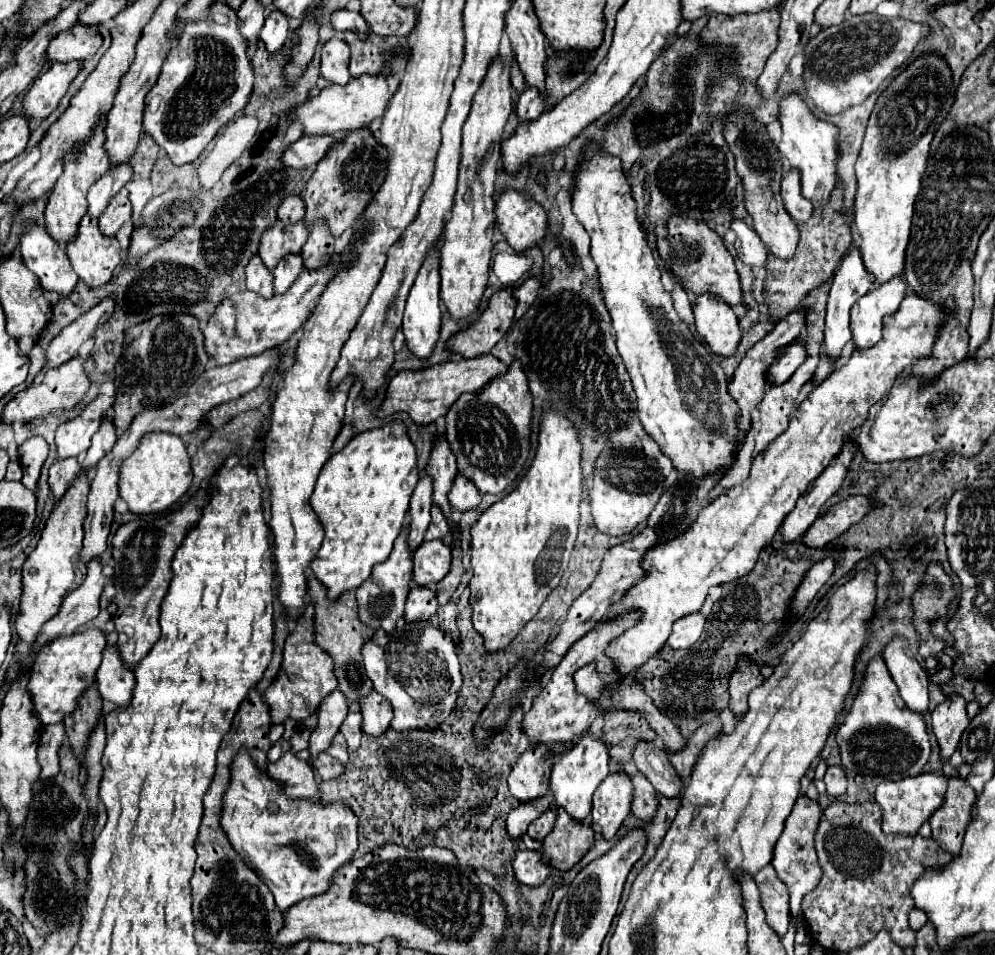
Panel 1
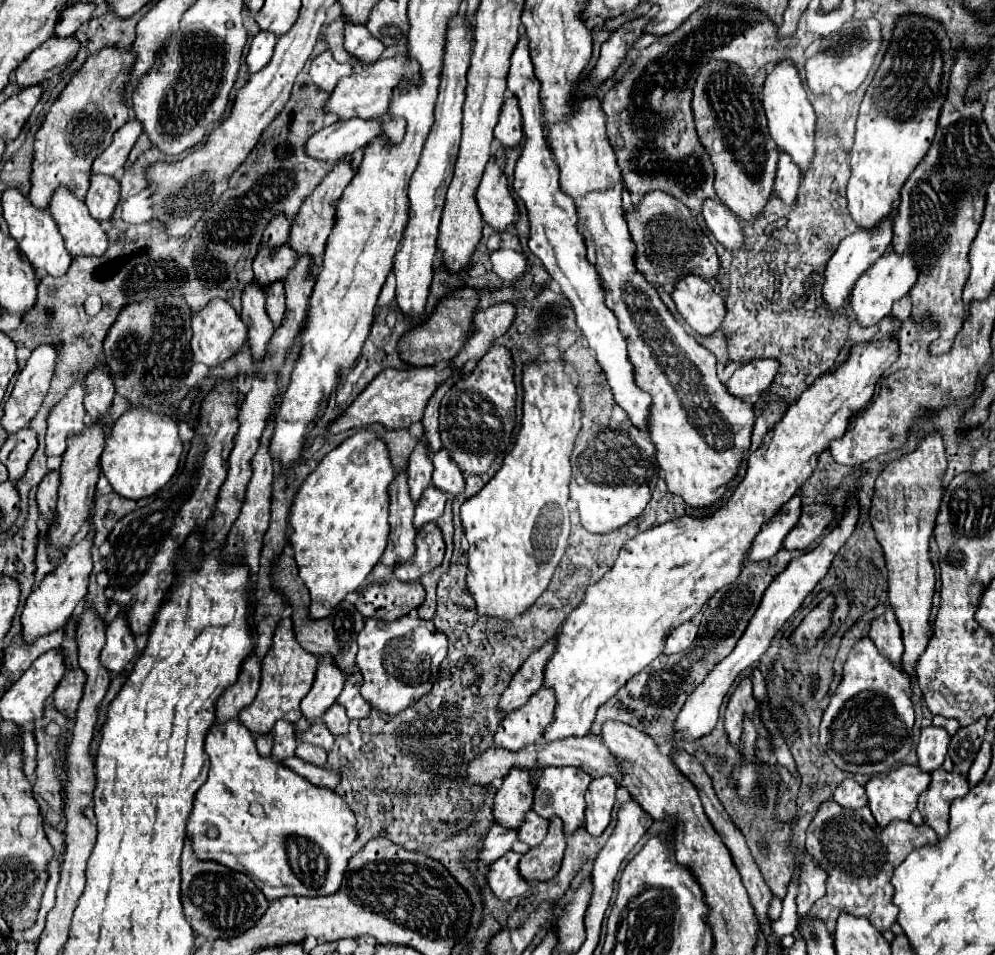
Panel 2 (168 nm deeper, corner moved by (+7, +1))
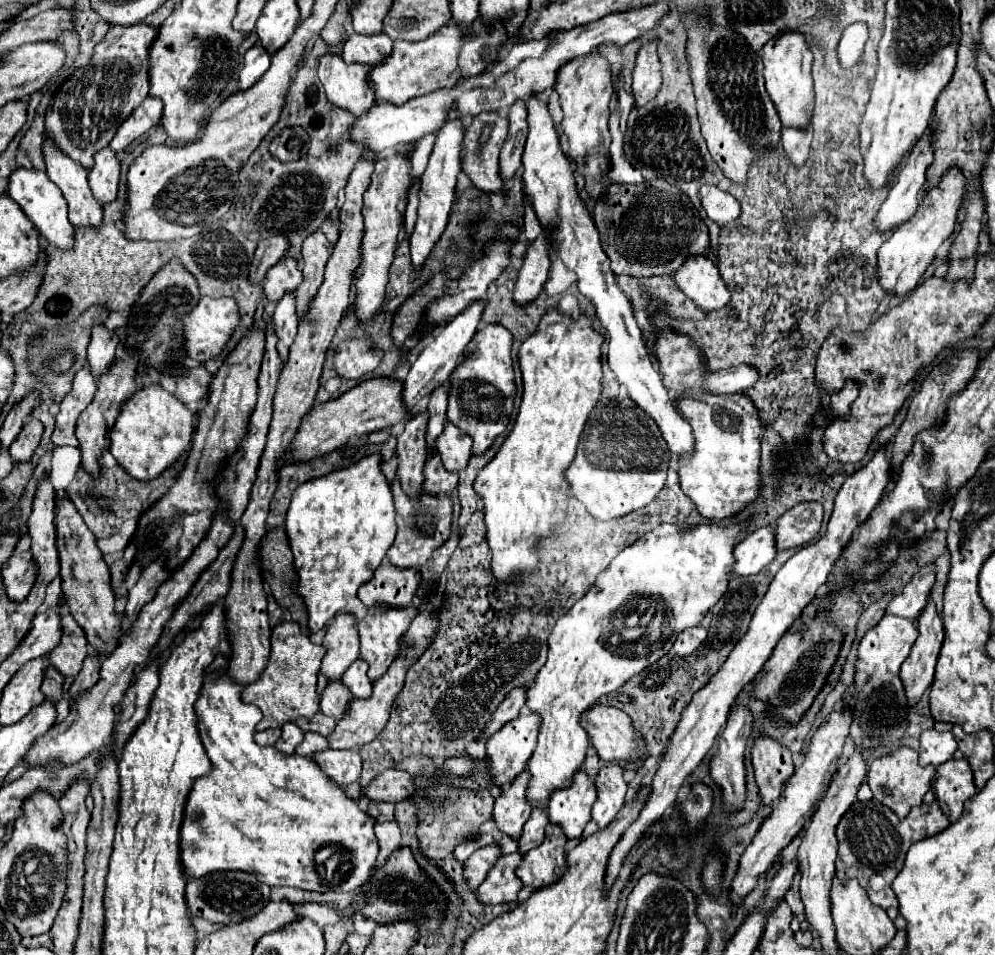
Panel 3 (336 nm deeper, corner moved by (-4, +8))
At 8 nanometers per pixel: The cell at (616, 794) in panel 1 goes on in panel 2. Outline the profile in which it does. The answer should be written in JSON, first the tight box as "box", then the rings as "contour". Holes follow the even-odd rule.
{"box":[585,776,617,836],"contour":[[[609,776],[595,778],[589,784],[585,794],[585,800],[587,800],[585,830],[591,836],[601,836],[603,830],[609,826],[611,810],[615,804],[615,792],[617,792],[617,784]]]}

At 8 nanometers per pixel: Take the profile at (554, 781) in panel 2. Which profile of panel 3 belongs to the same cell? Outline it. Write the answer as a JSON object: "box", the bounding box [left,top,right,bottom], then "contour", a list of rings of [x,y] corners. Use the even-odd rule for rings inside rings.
{"box":[548,771,596,839],"contour":[[[584,771],[574,775],[570,789],[556,791],[550,797],[548,817],[550,823],[562,827],[568,839],[580,839],[586,823],[592,819],[592,805],[596,801],[596,787]]]}

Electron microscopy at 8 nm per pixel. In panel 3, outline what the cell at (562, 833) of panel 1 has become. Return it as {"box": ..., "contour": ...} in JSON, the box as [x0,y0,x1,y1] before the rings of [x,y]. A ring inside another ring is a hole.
{"box":[516,823,568,891],"contour":[[[552,823],[546,827],[546,839],[542,841],[542,845],[528,851],[516,869],[516,875],[524,887],[532,887],[536,891],[556,883],[564,875],[566,841],[568,839],[560,831],[560,827],[552,827]]]}

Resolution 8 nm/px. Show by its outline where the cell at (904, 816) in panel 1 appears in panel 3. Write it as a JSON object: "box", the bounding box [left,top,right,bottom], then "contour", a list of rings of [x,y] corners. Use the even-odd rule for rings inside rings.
{"box":[868,747,936,819],"contour":[[[900,747],[884,757],[874,759],[868,771],[868,785],[874,793],[874,799],[890,807],[896,815],[900,815],[900,819],[904,819],[904,815],[908,815],[912,807],[922,803],[922,797],[930,791],[934,775],[936,775],[934,767],[920,767],[916,763],[916,755],[918,753],[914,749]]]}

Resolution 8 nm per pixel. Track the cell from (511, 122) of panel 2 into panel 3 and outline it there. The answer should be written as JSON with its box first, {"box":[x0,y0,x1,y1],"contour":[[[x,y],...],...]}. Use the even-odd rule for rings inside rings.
{"box":[500,101,528,181],"contour":[[[516,101],[510,107],[508,119],[510,119],[510,131],[508,139],[504,141],[504,147],[500,151],[500,177],[502,181],[508,181],[514,177],[514,171],[522,165],[522,151],[528,135],[528,109],[524,101]]]}

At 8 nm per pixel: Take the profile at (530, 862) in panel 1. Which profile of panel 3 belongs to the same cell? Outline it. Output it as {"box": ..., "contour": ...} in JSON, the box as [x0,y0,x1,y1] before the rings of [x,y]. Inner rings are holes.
{"box":[476,853,522,905],"contour":[[[512,853],[498,859],[498,863],[488,871],[486,879],[476,889],[476,897],[482,905],[500,905],[516,901],[518,891],[522,889],[520,879],[516,877],[516,867],[520,865],[522,855]]]}

